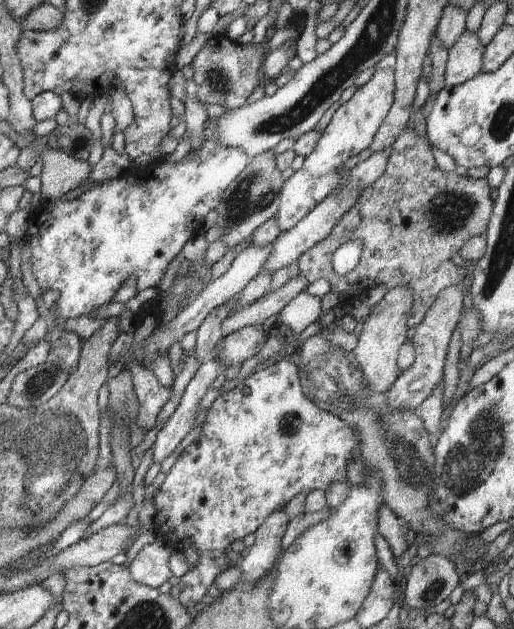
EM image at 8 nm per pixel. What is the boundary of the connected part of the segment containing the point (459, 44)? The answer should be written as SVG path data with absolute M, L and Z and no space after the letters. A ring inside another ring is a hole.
M465 30L449 48L445 68L445 86L460 86L482 73L482 58L486 46L478 40L476 32Z

